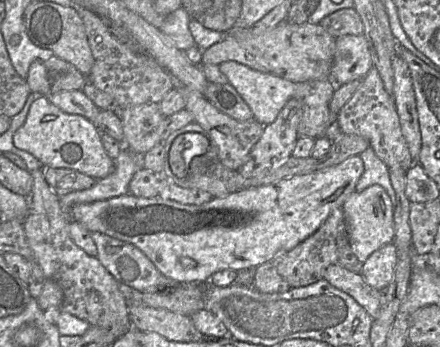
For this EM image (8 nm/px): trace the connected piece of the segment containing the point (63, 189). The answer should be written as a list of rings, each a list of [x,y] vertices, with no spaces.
[[[42,166],[41,168],[46,182],[58,196],[88,189],[96,181],[84,173],[69,168],[53,168],[49,166]]]

